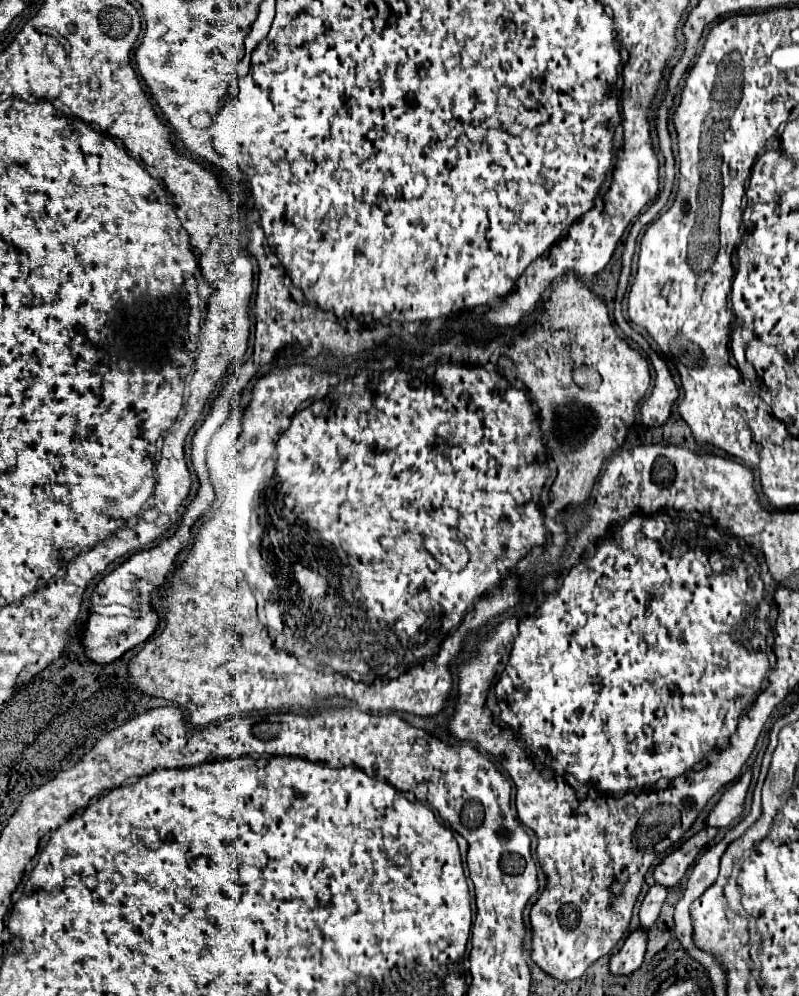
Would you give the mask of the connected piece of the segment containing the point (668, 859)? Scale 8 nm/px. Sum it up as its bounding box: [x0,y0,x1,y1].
[654,837,700,887]

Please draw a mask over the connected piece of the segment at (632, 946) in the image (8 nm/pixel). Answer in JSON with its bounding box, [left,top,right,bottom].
[610,929,646,975]

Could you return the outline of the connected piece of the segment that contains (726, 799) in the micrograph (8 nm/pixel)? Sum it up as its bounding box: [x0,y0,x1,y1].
[706,771,752,827]

